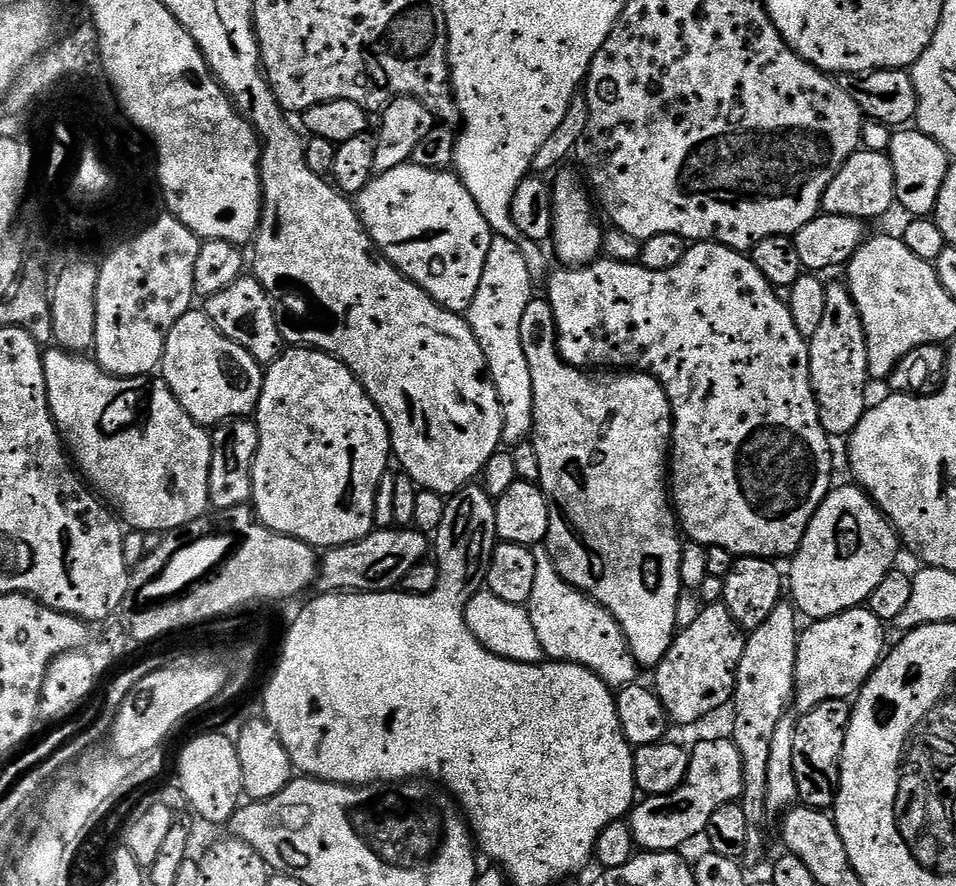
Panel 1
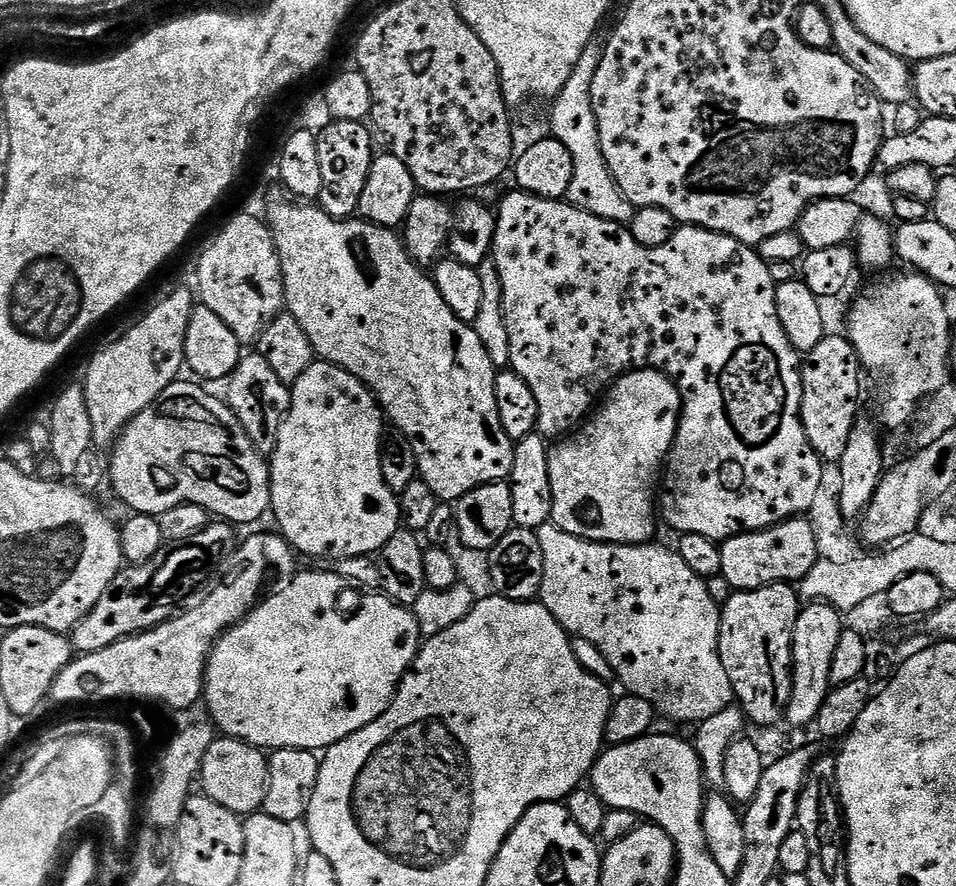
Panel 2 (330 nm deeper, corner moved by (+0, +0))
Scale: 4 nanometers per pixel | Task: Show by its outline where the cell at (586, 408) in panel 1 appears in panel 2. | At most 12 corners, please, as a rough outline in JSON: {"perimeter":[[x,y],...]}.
{"perimeter":[[625,372],[548,454],[552,519],[647,544],[676,382]]}

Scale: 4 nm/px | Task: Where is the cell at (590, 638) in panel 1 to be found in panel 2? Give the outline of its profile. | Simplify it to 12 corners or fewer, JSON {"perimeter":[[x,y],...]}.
{"perimeter":[[535,529],[539,603],[627,695],[733,707],[721,609],[679,551]]}

